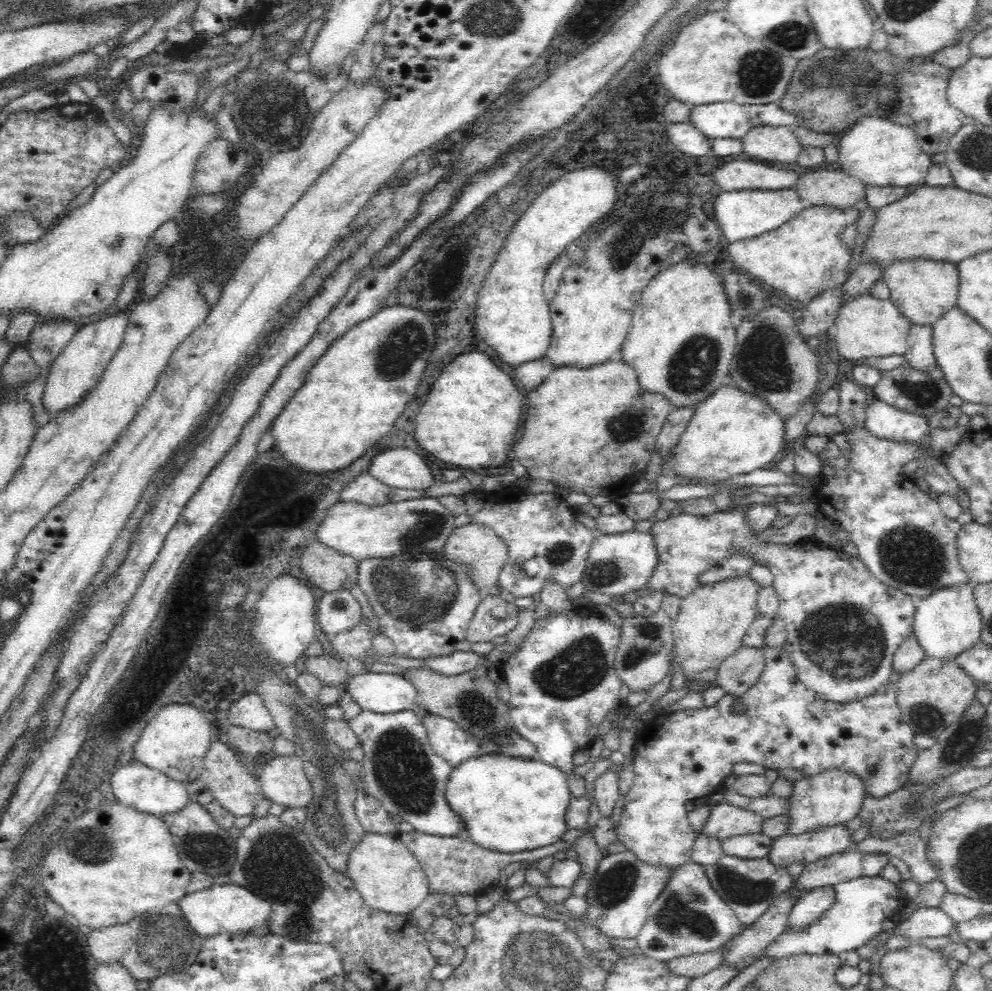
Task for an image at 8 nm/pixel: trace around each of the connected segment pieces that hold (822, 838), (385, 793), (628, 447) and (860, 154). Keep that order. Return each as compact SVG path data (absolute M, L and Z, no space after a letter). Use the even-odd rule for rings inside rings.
M846 822L802 834L784 833L773 838L767 857L776 866L788 867L793 862L810 864L851 848L851 835Z
M361 710L349 725L364 751L368 796L380 801L389 814L410 822L417 831L439 837L466 834L464 821L445 799L446 781L454 768L434 752L423 719L411 710L388 714Z
M619 357L606 360L606 362L596 364L596 366L590 366L590 368L578 368L577 366L555 367L544 379L544 382L542 382L536 390L532 390L532 392L528 394L528 412L526 412L524 432L522 432L522 438L520 438L518 442L514 442L514 458L516 458L516 461L522 464L522 466L525 466L527 473L532 476L532 478L537 479L540 484L545 482L557 482L569 488L569 490L584 493L590 497L607 495L616 500L617 497L628 493L631 485L641 479L641 475L644 472L643 469L646 467L646 464L648 464L650 456L652 456L652 450L660 435L660 430L664 422L666 422L666 418L672 408L674 408L674 406L670 404L670 401L663 394L644 390L638 382L636 371Z
M866 116L859 118L850 128L843 132L842 136L836 140L838 148L838 161L836 167L846 175L860 180L865 186L892 186L908 187L924 184L926 174L931 166L930 155L920 146L919 139L911 128L900 126L888 118L876 118L876 116Z

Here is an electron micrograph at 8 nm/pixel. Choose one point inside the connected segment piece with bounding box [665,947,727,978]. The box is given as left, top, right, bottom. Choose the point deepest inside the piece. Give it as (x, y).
(695, 965)

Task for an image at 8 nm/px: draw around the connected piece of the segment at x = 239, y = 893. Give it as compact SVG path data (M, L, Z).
M214 883L210 888L186 893L186 896L182 897L177 904L185 920L202 939L222 932L248 932L256 926L267 923L271 913L270 902L234 883L222 885Z

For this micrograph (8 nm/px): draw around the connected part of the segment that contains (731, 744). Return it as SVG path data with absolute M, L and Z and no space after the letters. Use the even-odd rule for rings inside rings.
M763 646L766 666L759 682L744 695L726 694L715 706L660 712L645 722L636 732L633 746L635 778L625 794L623 813L616 829L616 840L626 846L642 862L654 866L675 868L691 858L696 833L690 827L684 805L702 796L722 791L724 779L733 773L736 763L754 763L775 771L792 768L814 776L833 769L857 774L865 791L876 798L894 792L908 781L908 773L918 758L919 749L914 745L914 731L902 720L896 699L896 684L886 683L867 698L850 703L836 703L822 699L798 679L790 656L784 647ZM736 698L748 706L746 714L734 716L730 706Z

